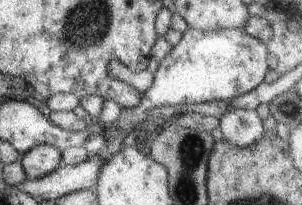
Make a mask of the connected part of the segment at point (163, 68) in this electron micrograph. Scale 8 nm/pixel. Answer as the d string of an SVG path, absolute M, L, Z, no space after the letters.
M188 27L181 40L160 60L153 74L153 84L144 93L135 107L124 108L120 118L103 128L106 146L96 156L102 160L129 141L140 126L146 126L146 116L153 108L198 104L214 100L232 100L254 90L263 82L269 70L267 44L243 32L243 29L203 31Z

